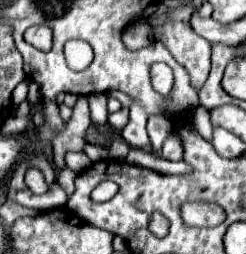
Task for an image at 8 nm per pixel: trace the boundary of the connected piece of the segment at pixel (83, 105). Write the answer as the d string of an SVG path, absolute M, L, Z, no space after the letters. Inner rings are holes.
M78 96L76 106L72 108L72 118L58 130L52 138L52 152L54 152L54 168L66 168L66 154L68 152L84 152L86 146L86 130L90 126L90 110L86 96Z

